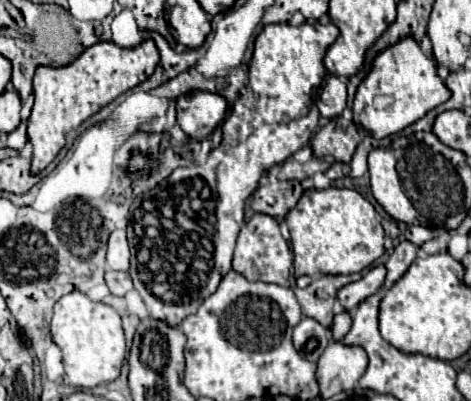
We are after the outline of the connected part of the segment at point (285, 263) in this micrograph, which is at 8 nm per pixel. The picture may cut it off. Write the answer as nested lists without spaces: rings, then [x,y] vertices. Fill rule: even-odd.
[[[254,213],[248,223],[242,225],[234,249],[232,269],[244,275],[248,281],[264,281],[276,285],[288,285],[290,269],[292,269],[292,253],[286,239],[280,233],[280,223],[276,217],[266,213]]]

